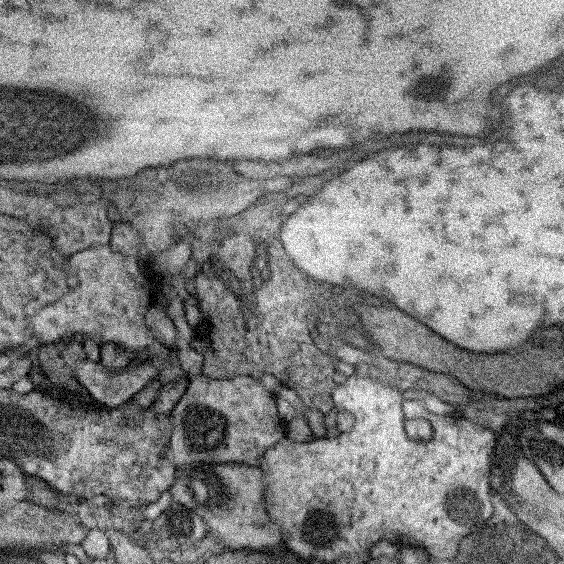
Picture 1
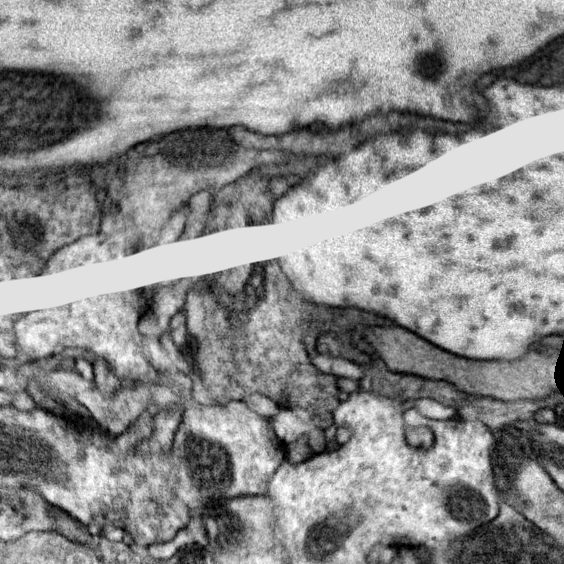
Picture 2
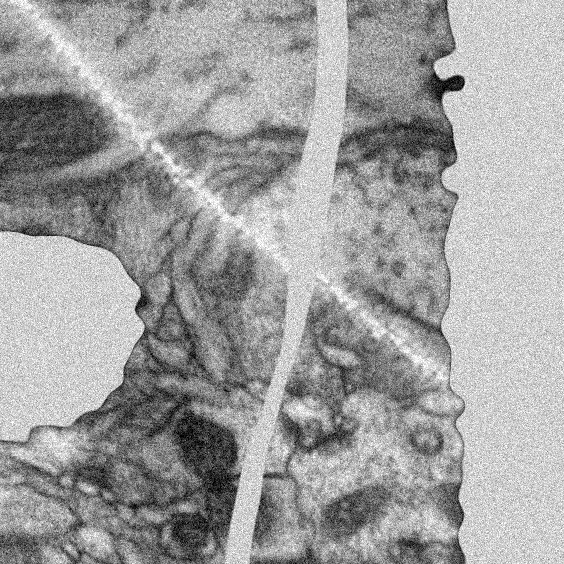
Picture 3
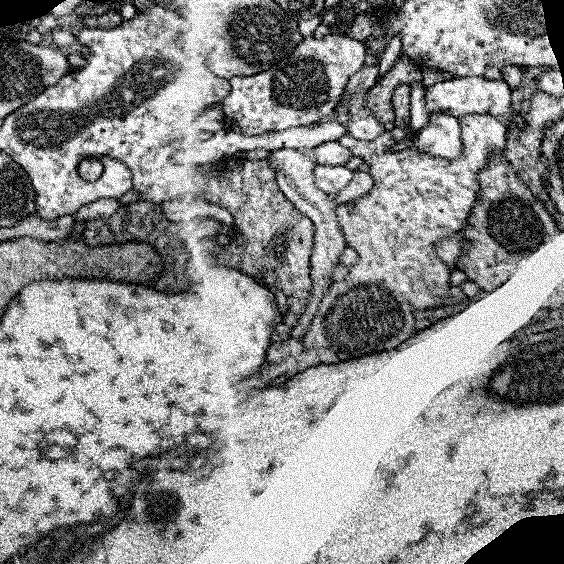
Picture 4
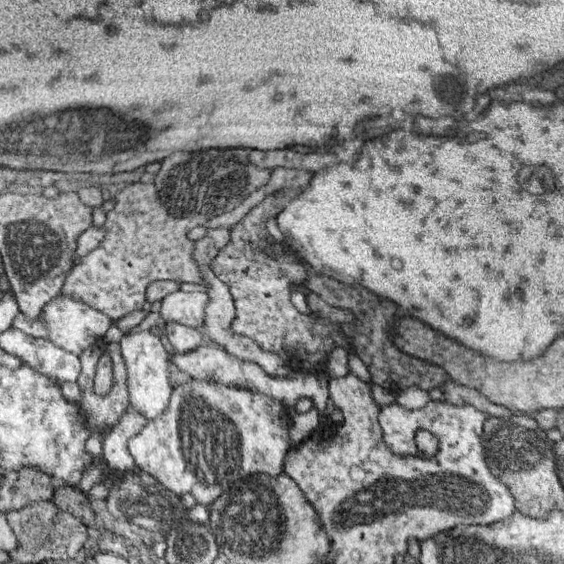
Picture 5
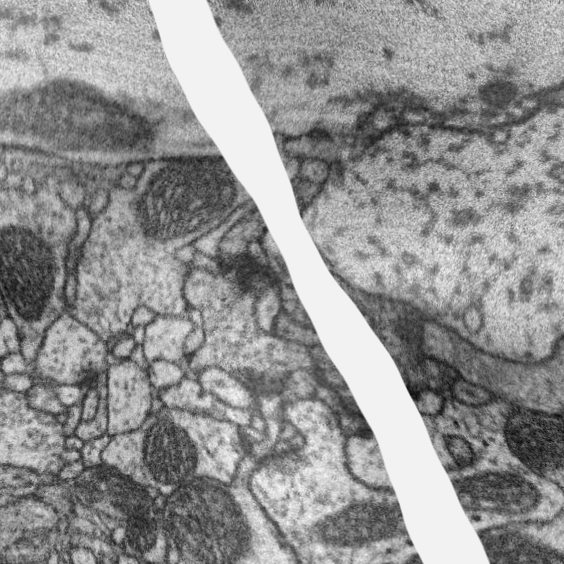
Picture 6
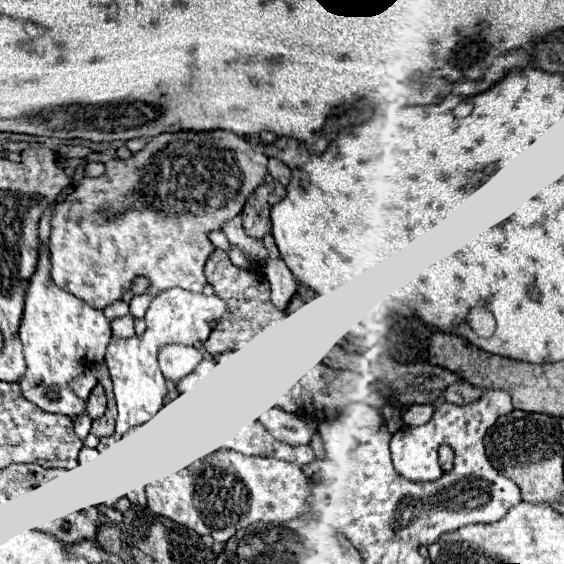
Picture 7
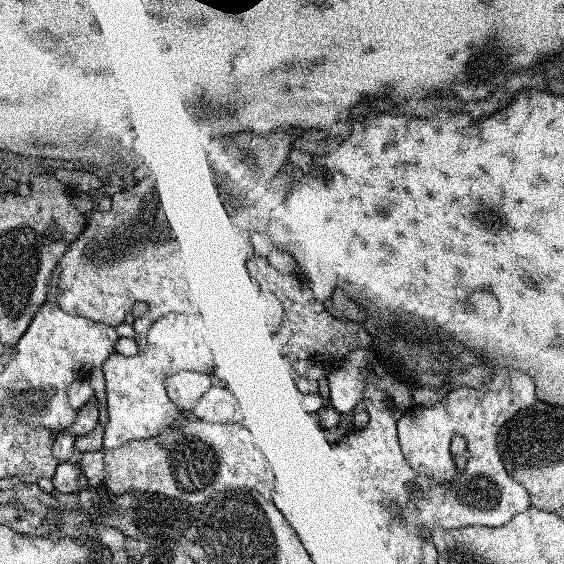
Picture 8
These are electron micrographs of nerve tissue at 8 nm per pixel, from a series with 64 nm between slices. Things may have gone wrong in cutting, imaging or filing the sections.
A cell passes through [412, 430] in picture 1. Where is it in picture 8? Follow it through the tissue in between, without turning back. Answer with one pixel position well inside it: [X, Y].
[459, 451]

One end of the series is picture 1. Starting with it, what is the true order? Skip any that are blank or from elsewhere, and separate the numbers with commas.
1, 2, 3, 4, 5, 6, 7, 8

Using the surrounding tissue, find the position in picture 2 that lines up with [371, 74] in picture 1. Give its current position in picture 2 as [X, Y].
[376, 38]

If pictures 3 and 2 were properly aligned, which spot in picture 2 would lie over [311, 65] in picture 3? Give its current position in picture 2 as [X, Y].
[348, 50]

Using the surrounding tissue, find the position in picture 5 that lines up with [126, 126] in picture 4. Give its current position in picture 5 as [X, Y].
[382, 468]

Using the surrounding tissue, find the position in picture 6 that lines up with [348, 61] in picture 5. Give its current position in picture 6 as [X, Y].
[381, 56]

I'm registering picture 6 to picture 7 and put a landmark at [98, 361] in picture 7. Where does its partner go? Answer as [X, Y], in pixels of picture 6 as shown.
[98, 376]

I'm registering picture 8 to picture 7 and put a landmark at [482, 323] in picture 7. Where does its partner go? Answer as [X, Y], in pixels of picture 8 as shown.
[485, 306]

